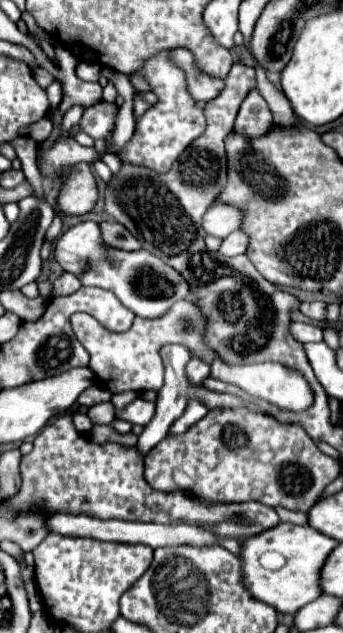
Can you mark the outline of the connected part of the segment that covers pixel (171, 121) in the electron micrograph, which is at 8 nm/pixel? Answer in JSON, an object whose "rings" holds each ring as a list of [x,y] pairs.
{"rings":[[[161,51],[159,55],[151,57],[143,69],[139,69],[137,73],[141,73],[153,93],[159,97],[159,103],[153,105],[139,121],[133,133],[133,139],[121,149],[117,151],[121,161],[127,163],[135,163],[135,165],[143,165],[149,167],[157,173],[165,173],[171,169],[173,161],[185,151],[185,147],[197,139],[203,129],[205,129],[205,117],[203,111],[199,111],[195,107],[195,101],[191,101],[191,95],[187,93],[187,85],[185,85],[185,75],[179,67],[175,67],[169,59],[167,59],[169,51]]]}

